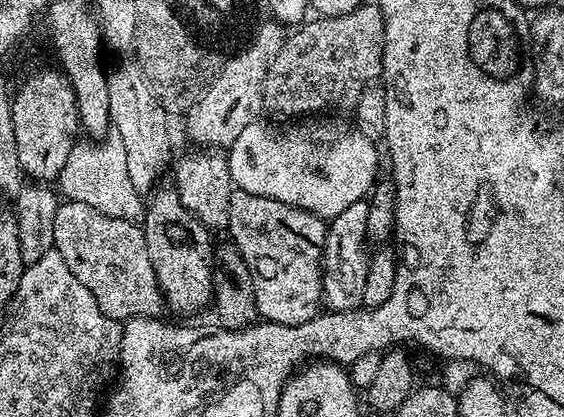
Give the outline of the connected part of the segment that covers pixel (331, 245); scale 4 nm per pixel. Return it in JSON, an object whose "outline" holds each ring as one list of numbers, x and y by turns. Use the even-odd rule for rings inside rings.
{"outline":[[367,201,350,204,343,212,327,223,328,235,322,247,322,269,324,271,324,297,327,309,354,310,364,306,362,291,366,288,366,274,370,261,369,251,364,251,366,236]]}

